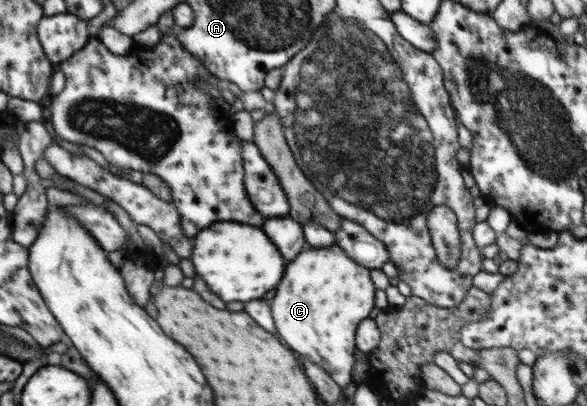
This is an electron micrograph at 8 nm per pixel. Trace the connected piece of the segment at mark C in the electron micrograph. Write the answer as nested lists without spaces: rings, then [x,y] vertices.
[[[332,245],[328,248],[312,248],[308,246],[304,252],[296,256],[286,266],[284,278],[276,288],[276,296],[272,300],[272,316],[280,338],[300,356],[310,362],[320,362],[318,366],[324,368],[341,389],[346,388],[352,379],[354,366],[354,349],[356,349],[356,332],[359,322],[368,318],[368,314],[375,307],[374,294],[377,290],[370,277],[371,270],[358,265],[350,258],[345,250]]]

